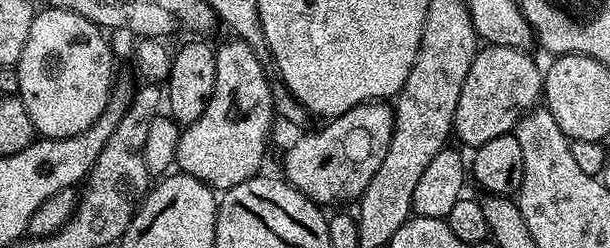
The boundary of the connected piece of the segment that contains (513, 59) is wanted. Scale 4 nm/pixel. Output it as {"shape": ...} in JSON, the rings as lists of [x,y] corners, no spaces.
{"shape":[[[500,44],[483,46],[465,74],[465,86],[461,86],[461,98],[455,111],[454,139],[468,144],[471,150],[481,147],[489,138],[514,133],[519,119],[540,103],[543,94],[544,73],[535,60],[522,48],[506,48]]]}

